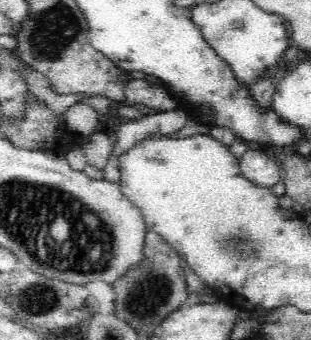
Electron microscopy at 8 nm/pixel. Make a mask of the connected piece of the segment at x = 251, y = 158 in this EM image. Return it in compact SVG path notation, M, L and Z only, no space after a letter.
M248 149L249 152L242 154L240 167L245 175L255 186L270 188L281 180L279 166L275 158L269 157L266 151Z

